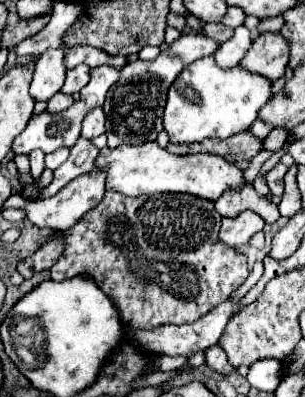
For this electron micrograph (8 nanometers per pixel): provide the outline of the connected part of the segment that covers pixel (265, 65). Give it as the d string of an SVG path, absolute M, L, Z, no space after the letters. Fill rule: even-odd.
M261 33L251 43L239 67L275 81L285 75L287 61L289 61L289 41L281 33Z

